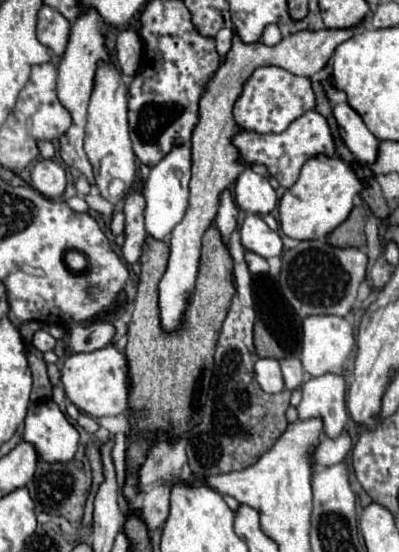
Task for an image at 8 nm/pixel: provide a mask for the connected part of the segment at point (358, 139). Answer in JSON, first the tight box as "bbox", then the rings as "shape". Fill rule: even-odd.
{"bbox":[326,76,378,164],"shape":[[[332,76],[326,80],[326,96],[334,106],[334,118],[340,128],[340,136],[358,162],[370,164],[376,158],[378,138],[366,128],[362,116],[348,104],[348,98],[342,90],[334,86]]]}

